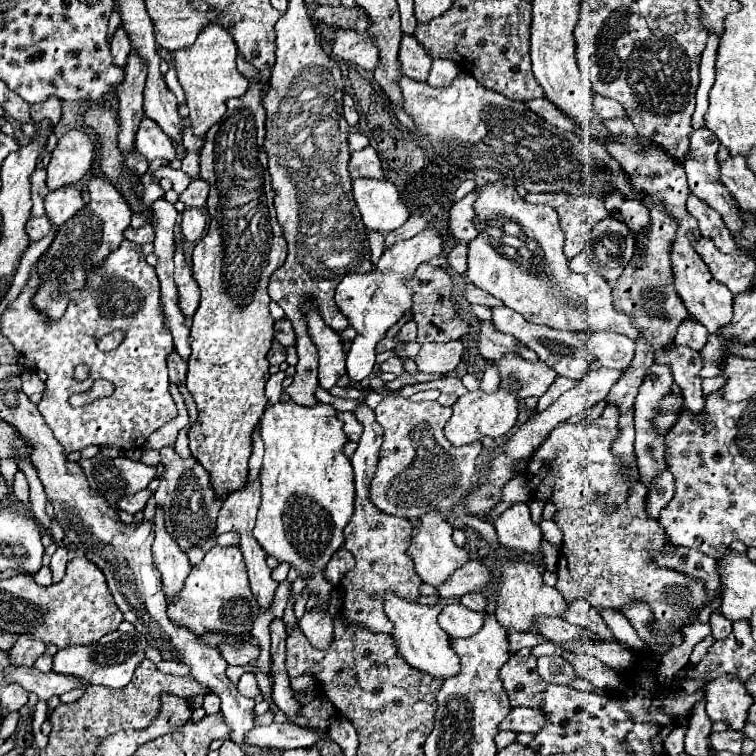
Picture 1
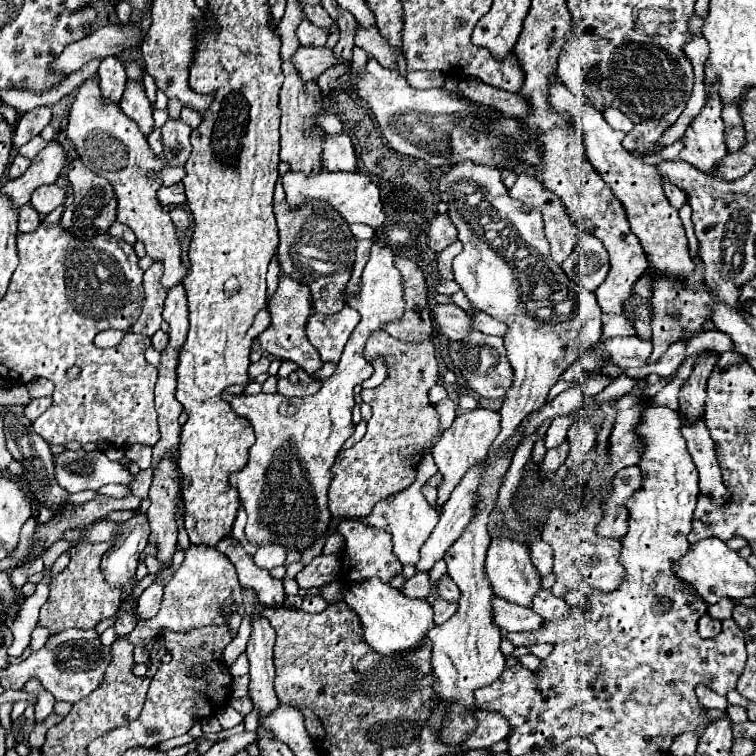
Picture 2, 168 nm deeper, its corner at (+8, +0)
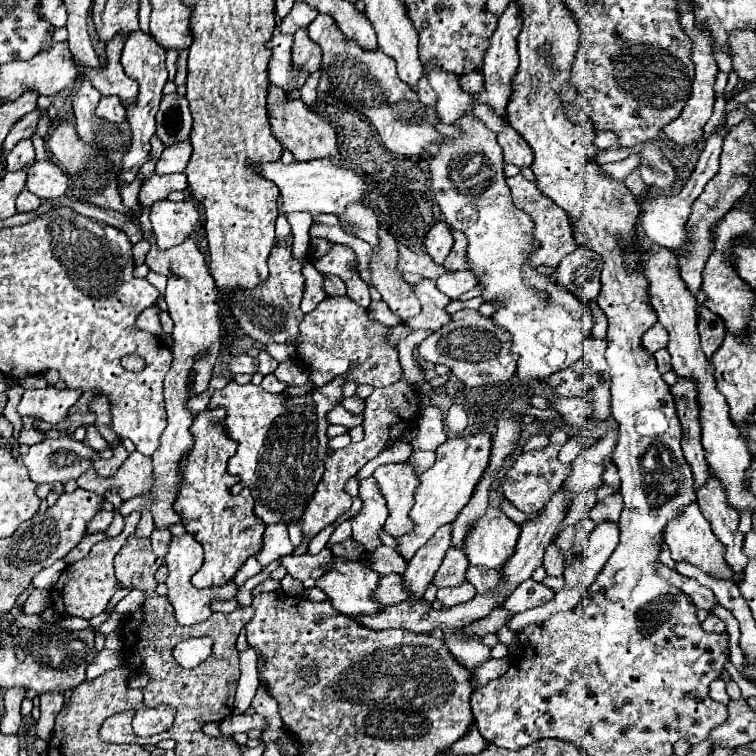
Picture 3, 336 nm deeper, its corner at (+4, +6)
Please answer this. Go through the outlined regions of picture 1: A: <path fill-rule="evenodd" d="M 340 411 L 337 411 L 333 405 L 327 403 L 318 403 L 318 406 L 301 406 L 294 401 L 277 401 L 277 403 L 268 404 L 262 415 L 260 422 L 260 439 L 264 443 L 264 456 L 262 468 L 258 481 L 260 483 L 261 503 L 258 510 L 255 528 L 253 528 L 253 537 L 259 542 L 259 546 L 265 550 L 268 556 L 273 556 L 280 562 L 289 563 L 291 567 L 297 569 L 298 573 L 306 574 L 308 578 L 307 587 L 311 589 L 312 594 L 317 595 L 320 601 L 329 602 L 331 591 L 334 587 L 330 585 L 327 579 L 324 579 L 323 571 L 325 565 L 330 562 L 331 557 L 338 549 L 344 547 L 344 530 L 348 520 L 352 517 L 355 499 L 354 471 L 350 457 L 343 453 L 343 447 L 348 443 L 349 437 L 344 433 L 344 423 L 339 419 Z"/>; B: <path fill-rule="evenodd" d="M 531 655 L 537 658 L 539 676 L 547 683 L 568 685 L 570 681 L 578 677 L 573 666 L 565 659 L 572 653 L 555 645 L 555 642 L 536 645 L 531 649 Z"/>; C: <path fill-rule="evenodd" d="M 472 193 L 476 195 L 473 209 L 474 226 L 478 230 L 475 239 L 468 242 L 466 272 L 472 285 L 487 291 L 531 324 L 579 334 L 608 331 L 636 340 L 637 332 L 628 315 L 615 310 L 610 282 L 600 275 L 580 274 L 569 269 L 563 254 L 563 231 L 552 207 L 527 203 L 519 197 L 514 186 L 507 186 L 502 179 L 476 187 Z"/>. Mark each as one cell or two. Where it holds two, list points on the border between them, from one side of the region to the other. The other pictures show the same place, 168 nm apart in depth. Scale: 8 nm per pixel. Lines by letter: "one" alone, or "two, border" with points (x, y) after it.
A: one
B: two, border (537, 658), (542, 654), (554, 654), (564, 658)
C: one

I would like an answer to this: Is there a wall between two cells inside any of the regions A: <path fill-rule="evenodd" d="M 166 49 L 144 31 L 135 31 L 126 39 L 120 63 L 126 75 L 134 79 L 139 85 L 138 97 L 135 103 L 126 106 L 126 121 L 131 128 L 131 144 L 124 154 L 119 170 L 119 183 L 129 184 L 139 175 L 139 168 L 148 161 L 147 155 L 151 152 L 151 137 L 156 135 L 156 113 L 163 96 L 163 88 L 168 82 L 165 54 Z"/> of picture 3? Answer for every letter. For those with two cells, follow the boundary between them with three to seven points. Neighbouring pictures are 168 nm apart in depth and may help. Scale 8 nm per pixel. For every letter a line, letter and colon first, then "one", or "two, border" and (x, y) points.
A: one

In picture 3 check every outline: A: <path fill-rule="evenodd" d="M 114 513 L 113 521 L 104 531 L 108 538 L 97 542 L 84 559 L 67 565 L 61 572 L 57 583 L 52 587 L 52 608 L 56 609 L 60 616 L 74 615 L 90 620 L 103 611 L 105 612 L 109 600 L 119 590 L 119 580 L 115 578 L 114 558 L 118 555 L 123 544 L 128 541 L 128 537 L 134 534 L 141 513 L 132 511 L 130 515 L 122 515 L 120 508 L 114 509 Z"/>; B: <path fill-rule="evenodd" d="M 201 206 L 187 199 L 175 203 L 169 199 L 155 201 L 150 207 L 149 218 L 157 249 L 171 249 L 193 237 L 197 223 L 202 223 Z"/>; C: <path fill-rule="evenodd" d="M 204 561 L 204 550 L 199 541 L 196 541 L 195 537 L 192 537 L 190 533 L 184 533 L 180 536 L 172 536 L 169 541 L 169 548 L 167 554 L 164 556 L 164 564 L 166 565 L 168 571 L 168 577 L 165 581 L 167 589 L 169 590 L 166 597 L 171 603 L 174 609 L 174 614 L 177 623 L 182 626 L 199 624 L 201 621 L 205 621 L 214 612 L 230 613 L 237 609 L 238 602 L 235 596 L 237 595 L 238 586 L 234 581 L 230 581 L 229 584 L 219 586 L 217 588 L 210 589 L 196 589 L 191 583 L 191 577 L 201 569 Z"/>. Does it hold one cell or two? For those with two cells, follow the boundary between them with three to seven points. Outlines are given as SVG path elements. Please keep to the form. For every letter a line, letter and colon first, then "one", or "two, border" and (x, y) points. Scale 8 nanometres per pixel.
A: two, border (124, 515), (122, 531), (108, 538)
B: one
C: two, border (234, 598), (215, 598), (208, 605), (213, 612)

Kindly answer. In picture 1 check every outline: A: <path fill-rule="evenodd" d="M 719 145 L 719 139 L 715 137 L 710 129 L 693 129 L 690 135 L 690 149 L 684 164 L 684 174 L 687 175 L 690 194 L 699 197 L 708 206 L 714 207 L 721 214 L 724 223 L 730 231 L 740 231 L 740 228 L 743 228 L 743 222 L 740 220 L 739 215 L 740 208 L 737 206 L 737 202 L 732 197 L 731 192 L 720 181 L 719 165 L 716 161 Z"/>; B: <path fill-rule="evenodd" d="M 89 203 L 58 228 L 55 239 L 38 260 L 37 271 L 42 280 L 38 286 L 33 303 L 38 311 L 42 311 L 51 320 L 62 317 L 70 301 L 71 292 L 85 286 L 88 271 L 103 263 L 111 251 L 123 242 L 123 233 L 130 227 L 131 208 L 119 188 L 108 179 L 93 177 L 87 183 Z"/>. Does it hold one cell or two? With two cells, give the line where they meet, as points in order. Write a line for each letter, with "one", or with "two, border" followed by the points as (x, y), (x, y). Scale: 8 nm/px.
A: one
B: one

